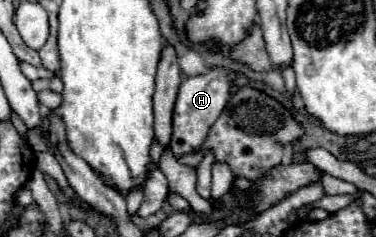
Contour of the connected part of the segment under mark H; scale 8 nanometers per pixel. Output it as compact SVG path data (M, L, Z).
M213 69L205 75L187 77L177 93L175 113L173 113L173 137L171 137L171 151L179 159L187 153L195 153L203 147L205 137L215 123L215 119L221 115L229 101L229 87L231 87L233 75L229 75L225 69Z

